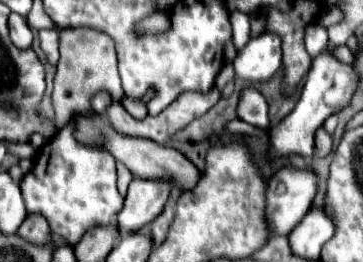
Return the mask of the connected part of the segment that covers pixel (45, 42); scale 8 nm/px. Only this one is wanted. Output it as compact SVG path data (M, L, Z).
M39 31L39 47L51 65L55 65L59 59L59 43L57 41L59 39L57 39L55 31Z

